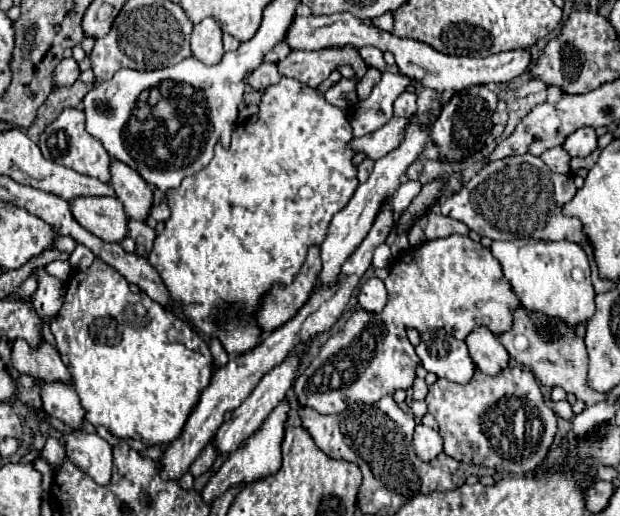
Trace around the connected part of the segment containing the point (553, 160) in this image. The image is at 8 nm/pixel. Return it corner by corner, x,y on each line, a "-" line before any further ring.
556,146
556,148
546,150
540,158
544,160
544,164
550,170
554,170
558,174
568,174
570,172
570,156
568,156
568,152
562,146

